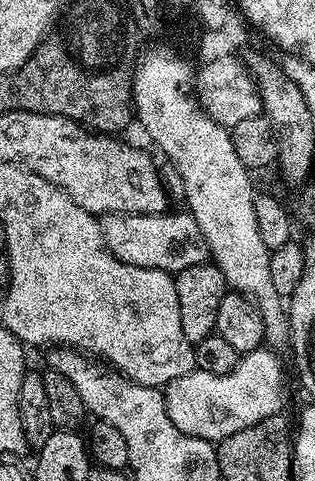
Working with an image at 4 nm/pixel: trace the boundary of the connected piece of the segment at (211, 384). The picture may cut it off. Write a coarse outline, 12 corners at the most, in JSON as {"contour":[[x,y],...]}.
{"contour":[[274,349],[167,383],[169,420],[217,444],[284,409]]}

